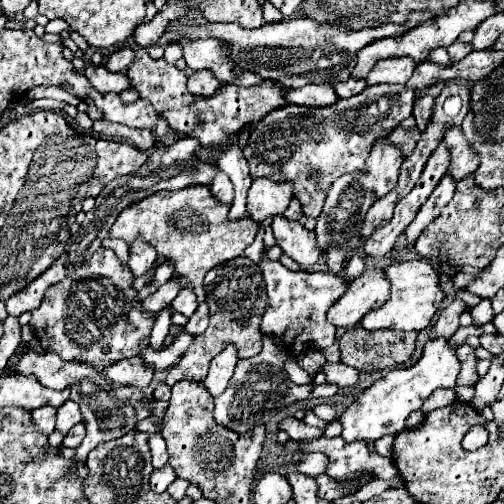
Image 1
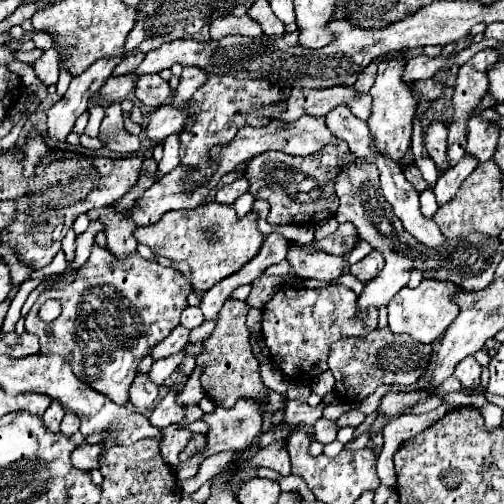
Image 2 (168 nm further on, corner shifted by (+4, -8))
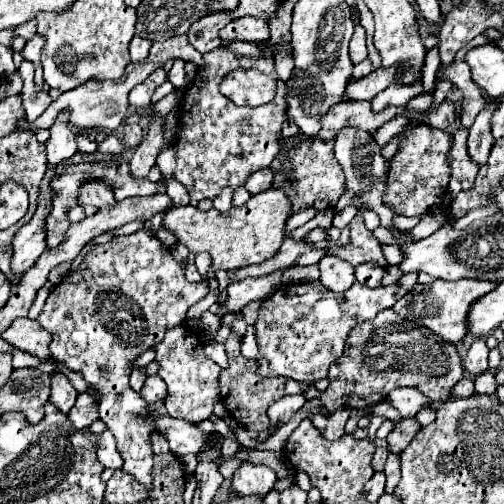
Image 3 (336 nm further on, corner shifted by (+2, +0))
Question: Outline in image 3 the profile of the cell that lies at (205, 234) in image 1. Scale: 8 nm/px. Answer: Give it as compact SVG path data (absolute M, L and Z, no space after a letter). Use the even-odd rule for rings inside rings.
M270 188L252 196L250 202L240 206L238 210L232 208L228 212L218 212L216 208L212 208L204 212L190 204L180 208L170 208L164 216L164 226L172 230L178 236L178 242L188 246L190 252L194 254L208 252L214 260L214 266L208 272L208 276L214 276L218 268L236 270L242 266L260 264L270 256L274 256L286 238L284 230L286 230L286 220L292 214L290 206L292 206L290 198L280 188Z

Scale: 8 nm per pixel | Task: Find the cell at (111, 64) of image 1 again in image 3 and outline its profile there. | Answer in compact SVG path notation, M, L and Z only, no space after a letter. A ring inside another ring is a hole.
M134 36L132 42L130 42L130 56L132 56L132 62L142 62L142 60L146 60L150 46L152 46L150 40L140 38L140 36Z

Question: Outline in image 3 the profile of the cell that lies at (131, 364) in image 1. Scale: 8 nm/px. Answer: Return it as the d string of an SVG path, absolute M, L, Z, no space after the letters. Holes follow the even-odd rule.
M148 376L146 384L144 384L142 392L140 392L140 396L146 402L150 402L150 404L154 404L158 400L164 400L166 398L166 384L164 384L164 380L160 376Z

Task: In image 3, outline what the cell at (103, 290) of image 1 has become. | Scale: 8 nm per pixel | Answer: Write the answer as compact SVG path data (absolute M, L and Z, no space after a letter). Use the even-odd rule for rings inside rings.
M138 230L128 236L116 236L112 242L98 244L92 252L84 256L82 264L50 292L44 312L38 318L42 328L46 328L52 334L52 344L50 344L52 358L76 372L82 372L84 380L102 394L98 404L100 420L116 436L118 450L124 460L124 472L132 474L148 490L152 490L152 466L154 466L150 436L156 432L156 428L150 420L146 420L150 418L148 404L138 392L132 392L128 384L128 376L132 372L132 362L144 350L158 344L158 340L162 340L162 332L166 332L170 324L172 328L176 324L182 324L186 320L188 308L210 292L206 280L198 284L190 284L184 278L186 262L188 260L182 262L174 260L170 248L166 248L154 234L146 230Z

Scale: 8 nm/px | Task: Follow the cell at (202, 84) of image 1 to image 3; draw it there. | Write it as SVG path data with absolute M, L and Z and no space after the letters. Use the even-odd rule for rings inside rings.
M164 118L150 120L146 140L142 140L142 144L136 148L130 160L130 174L134 178L146 178L150 168L156 164L156 156L162 146L162 128L164 128L162 124L164 124Z

